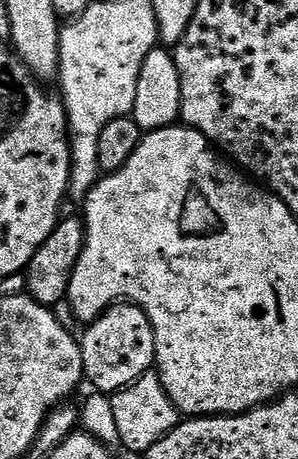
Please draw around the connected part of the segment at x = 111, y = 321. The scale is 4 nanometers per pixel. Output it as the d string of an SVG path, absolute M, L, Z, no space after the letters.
M114 303L100 314L101 317L85 334L80 334L79 344L81 347L81 358L85 368L84 380L94 386L96 392L106 395L117 393L126 389L131 383L135 383L154 368L157 352L155 351L155 335L149 322L149 316L139 305L132 303Z

